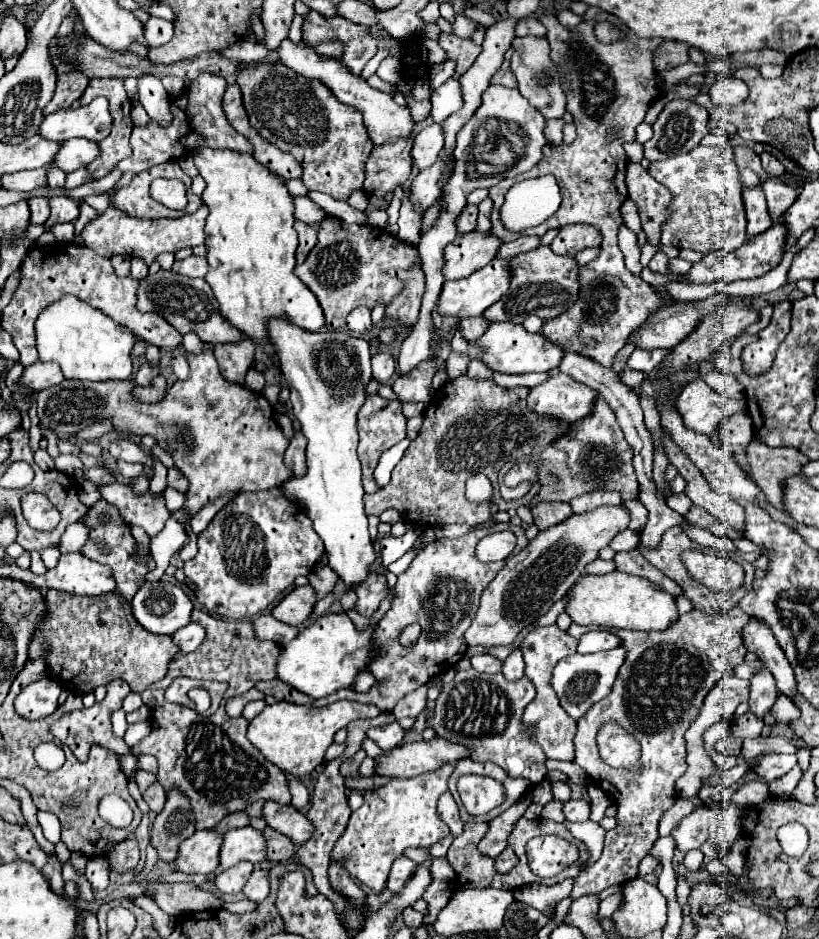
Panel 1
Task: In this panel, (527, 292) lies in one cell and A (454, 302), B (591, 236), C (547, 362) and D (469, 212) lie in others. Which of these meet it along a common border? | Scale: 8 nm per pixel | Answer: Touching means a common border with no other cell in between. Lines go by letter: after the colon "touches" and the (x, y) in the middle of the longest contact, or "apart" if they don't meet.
A: touches (506, 291)
B: touches (560, 254)
C: touches (506, 321)
D: apart

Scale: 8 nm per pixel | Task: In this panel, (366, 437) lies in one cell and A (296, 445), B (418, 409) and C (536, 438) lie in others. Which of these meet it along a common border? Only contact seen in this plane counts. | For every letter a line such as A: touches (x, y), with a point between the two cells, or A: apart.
A: apart
B: touches (402, 411)
C: touches (373, 492)

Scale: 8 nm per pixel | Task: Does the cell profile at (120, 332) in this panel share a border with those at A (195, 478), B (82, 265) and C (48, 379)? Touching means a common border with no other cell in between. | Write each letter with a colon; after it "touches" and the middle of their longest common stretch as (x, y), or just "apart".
A: touches (96, 380)
B: touches (83, 301)
C: touches (56, 364)

